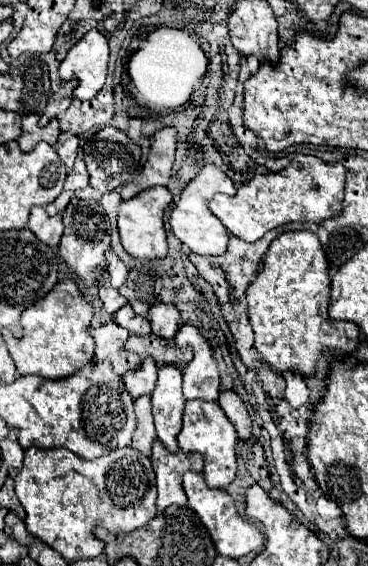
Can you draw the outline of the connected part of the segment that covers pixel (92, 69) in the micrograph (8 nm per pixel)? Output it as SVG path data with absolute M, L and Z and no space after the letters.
M91 29L87 31L71 49L69 53L65 55L65 59L61 61L59 65L59 77L63 81L69 81L69 79L77 79L79 85L75 87L73 95L81 101L87 101L91 97L97 95L97 91L103 87L105 83L105 77L107 77L107 61L109 61L109 45L107 45L107 39L97 31L97 29Z

